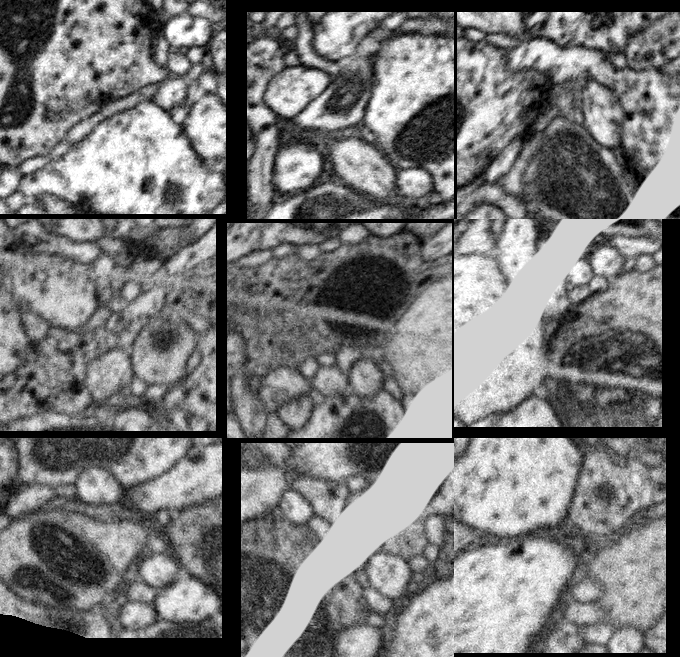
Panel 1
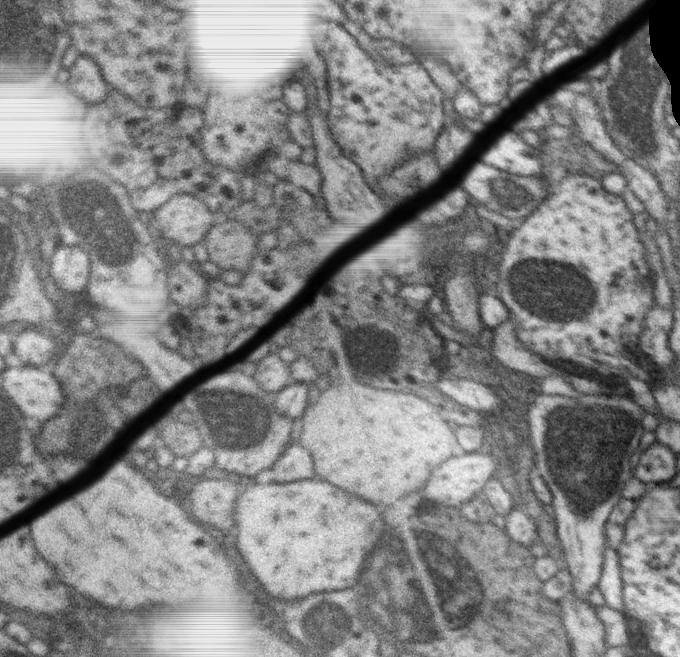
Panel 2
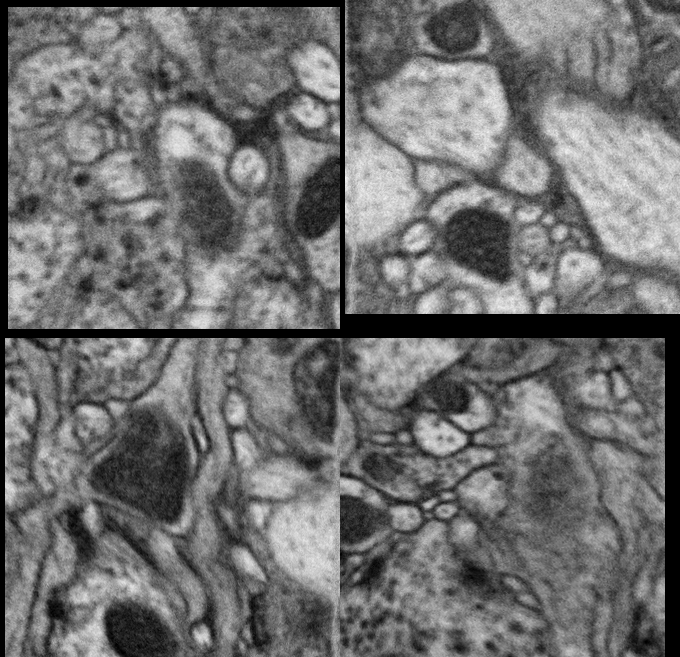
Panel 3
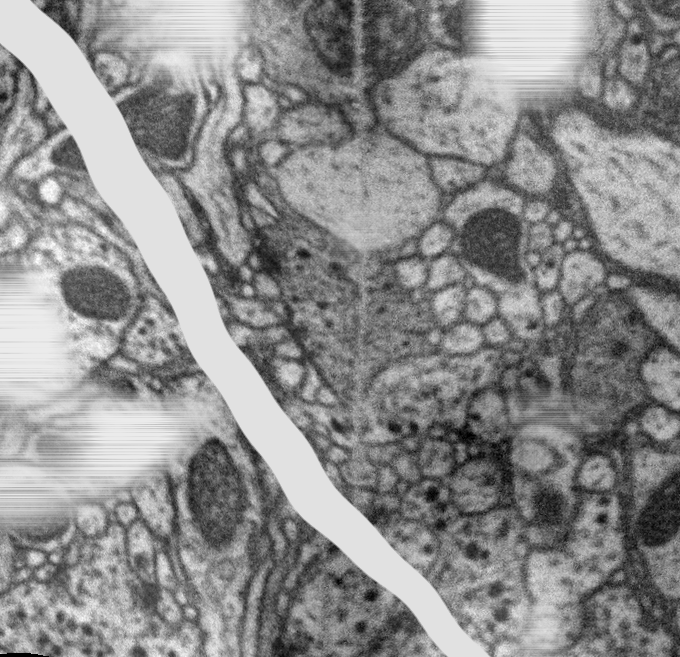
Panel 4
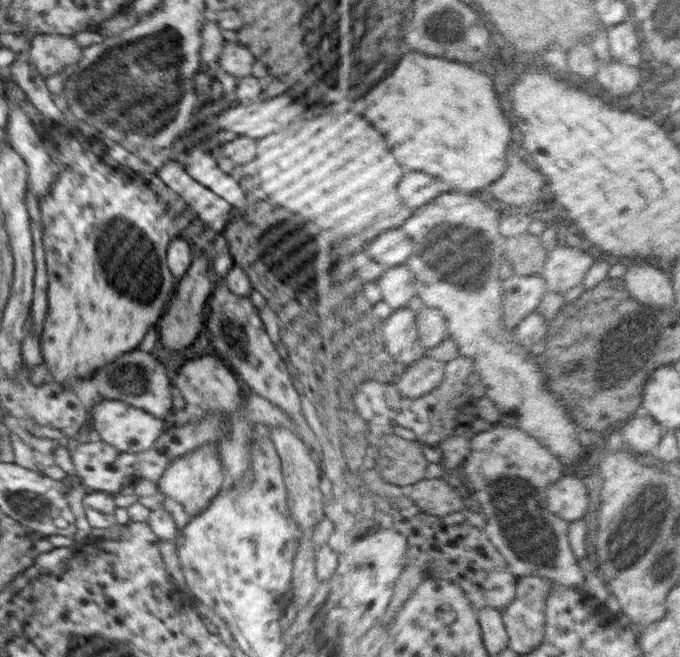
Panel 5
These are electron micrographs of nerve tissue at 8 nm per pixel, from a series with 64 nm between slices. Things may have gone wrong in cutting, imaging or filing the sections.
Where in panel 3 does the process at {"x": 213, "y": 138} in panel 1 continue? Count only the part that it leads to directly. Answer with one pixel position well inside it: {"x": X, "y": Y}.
{"x": 484, "y": 489}

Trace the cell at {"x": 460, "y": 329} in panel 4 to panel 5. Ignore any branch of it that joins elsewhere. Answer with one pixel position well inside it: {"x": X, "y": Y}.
{"x": 426, "y": 376}

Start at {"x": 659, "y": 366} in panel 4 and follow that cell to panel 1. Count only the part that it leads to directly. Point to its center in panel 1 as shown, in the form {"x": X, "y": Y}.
{"x": 189, "y": 602}

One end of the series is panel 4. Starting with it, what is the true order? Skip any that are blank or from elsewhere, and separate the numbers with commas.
4, 3, 2, 5, 1

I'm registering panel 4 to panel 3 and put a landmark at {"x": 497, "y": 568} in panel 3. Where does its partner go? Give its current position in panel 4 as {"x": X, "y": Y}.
{"x": 170, "y": 583}

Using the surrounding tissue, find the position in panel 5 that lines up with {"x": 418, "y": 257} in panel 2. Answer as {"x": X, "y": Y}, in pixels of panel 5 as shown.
{"x": 229, "y": 324}

